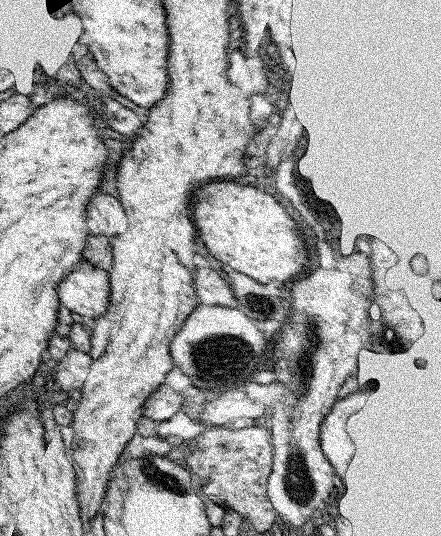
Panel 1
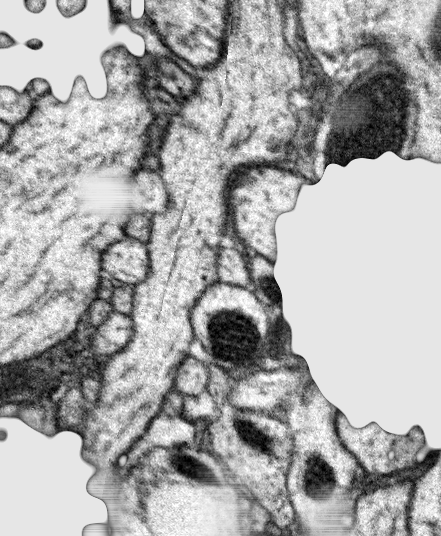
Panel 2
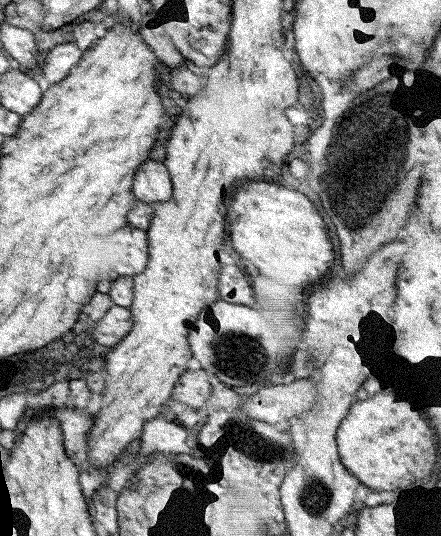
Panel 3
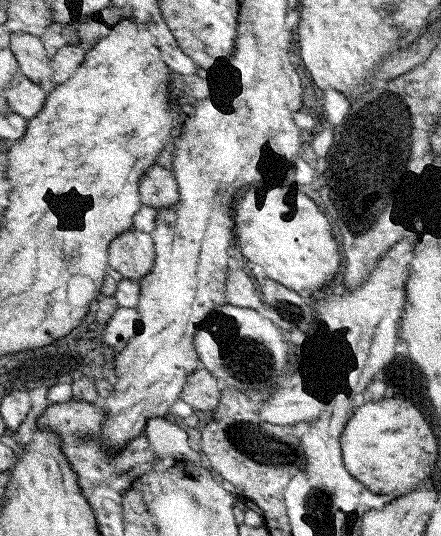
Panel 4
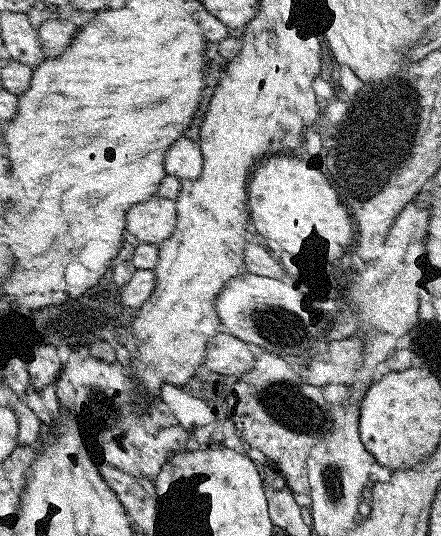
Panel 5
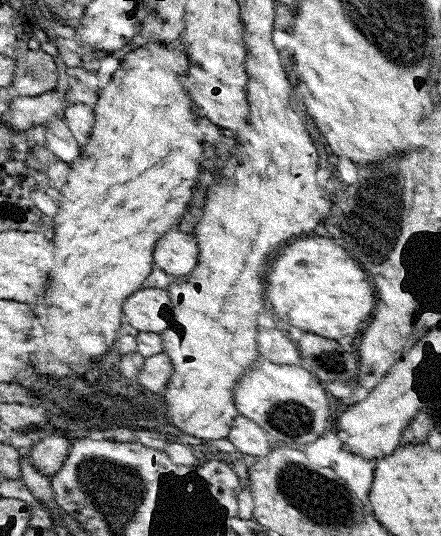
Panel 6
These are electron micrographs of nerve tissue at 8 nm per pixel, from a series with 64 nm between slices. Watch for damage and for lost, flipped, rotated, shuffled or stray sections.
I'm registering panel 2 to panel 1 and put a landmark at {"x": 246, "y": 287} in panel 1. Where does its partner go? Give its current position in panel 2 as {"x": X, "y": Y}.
{"x": 257, "y": 266}

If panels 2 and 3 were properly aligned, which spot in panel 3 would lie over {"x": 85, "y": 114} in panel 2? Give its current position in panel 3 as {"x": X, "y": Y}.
{"x": 89, "y": 103}

